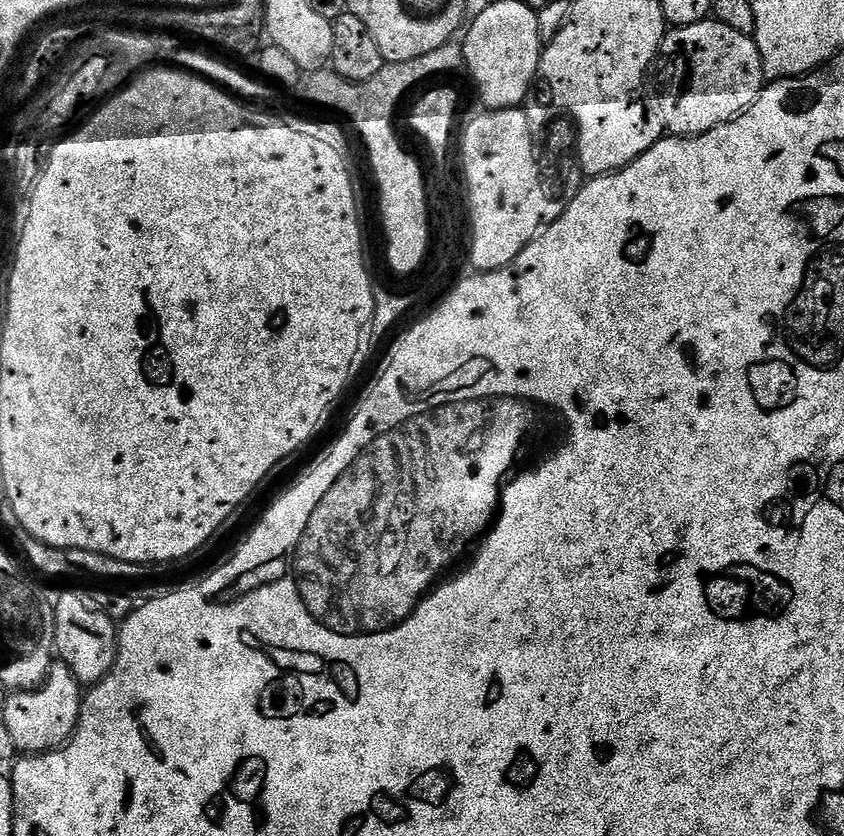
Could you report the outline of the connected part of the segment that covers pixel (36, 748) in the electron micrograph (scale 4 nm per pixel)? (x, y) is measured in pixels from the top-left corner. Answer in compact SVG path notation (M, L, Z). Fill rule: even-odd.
M63 662L53 663L44 683L31 690L16 690L6 698L2 723L11 734L17 753L39 754L62 748L74 734L80 717L82 685Z

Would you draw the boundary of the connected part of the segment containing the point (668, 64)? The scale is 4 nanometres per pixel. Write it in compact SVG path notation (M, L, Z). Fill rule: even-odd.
M711 18L694 26L672 28L665 35L658 56L661 61L664 59L666 71L676 72L672 76L672 84L676 89L666 93L656 104L657 110L660 111L659 123L674 136L697 136L714 130L714 126L730 122L735 116L745 112L759 98L761 90L766 86L762 58L755 39L746 34L738 34L738 30L730 30L730 26L722 26Z

